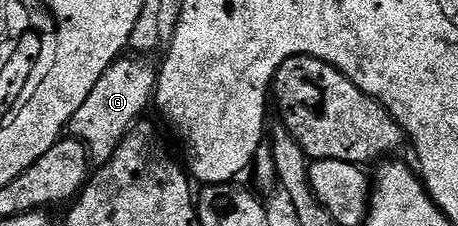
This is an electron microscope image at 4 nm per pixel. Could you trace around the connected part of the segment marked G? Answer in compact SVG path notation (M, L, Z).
M124 56L113 62L102 76L102 80L94 84L94 92L86 96L86 104L82 104L82 108L78 108L78 112L74 112L68 122L67 133L88 149L89 159L96 164L103 164L112 159L128 131L145 117L144 109L153 105L156 96L157 67L152 67L147 62L147 57L128 57Z

